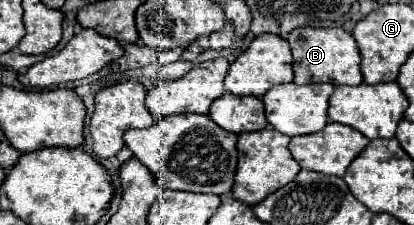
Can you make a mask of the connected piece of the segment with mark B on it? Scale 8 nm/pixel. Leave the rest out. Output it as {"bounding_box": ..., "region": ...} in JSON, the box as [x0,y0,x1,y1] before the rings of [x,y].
{"bounding_box":[287,27,361,85],"region":[[[301,27],[293,29],[287,35],[287,41],[293,51],[293,71],[295,83],[331,83],[331,85],[361,85],[361,53],[351,37],[343,29],[317,29],[317,27]]]}

